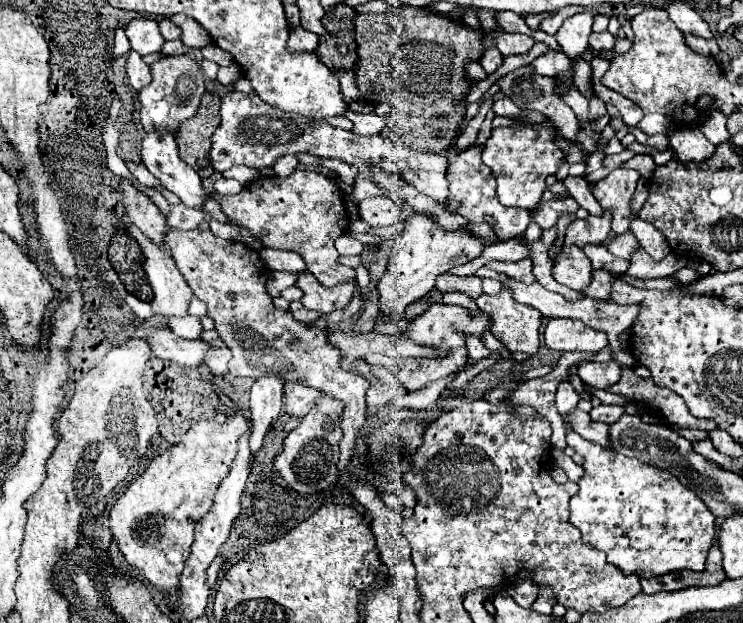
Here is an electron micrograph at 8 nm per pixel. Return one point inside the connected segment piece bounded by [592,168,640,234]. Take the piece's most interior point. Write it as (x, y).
(614, 193)

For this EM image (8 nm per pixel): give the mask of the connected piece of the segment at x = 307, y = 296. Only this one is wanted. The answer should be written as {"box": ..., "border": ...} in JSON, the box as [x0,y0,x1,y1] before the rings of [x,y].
{"box":[296,270,354,314],"border":[[[308,270],[298,276],[296,286],[304,292],[302,304],[308,310],[316,310],[320,314],[330,314],[334,310],[342,310],[352,300],[352,294],[354,294],[354,282],[326,288]]]}

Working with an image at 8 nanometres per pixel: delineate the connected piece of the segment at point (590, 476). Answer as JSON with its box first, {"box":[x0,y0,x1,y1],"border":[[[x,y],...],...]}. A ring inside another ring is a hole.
{"box":[556,382,714,578],"border":[[[562,382],[560,390],[556,392],[556,406],[558,412],[564,418],[566,426],[566,442],[584,458],[584,478],[578,482],[580,490],[570,500],[570,522],[582,532],[582,540],[596,550],[602,550],[606,554],[606,560],[614,566],[618,566],[622,572],[638,574],[640,578],[652,578],[662,576],[666,572],[678,572],[678,570],[704,570],[704,562],[708,556],[708,548],[714,542],[714,516],[706,508],[706,504],[688,488],[684,488],[676,476],[670,472],[658,470],[656,466],[644,464],[636,458],[626,458],[616,452],[604,452],[602,446],[592,444],[584,438],[580,438],[572,428],[568,428],[568,412],[578,406],[578,394],[570,386],[570,382]]]}

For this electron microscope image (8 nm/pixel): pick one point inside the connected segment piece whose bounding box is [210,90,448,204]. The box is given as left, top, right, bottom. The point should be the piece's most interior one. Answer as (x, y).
(253, 133)

